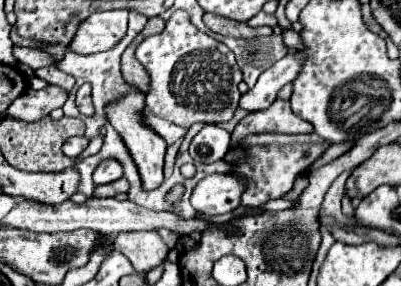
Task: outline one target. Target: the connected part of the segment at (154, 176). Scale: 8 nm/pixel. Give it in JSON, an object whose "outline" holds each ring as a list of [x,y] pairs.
{"outline":[[[129,92],[123,100],[119,100],[117,104],[109,104],[107,108],[107,118],[111,122],[111,126],[117,130],[117,134],[121,136],[123,144],[127,146],[137,170],[139,170],[139,176],[141,176],[141,186],[143,190],[155,190],[163,184],[165,176],[163,176],[163,156],[165,156],[165,140],[161,136],[157,136],[153,130],[145,128],[145,124],[141,122],[141,108],[143,108],[143,94],[141,92]]]}

